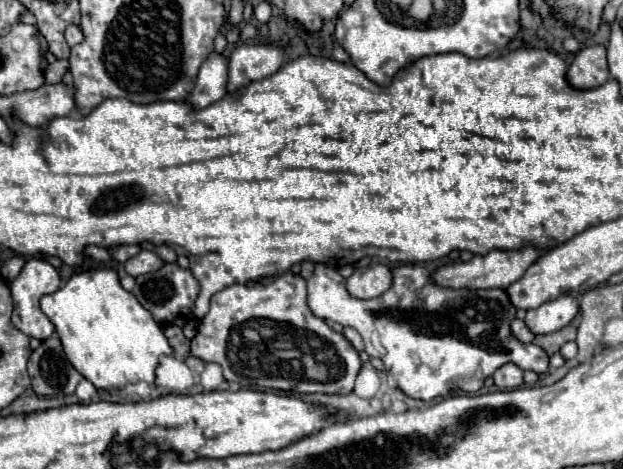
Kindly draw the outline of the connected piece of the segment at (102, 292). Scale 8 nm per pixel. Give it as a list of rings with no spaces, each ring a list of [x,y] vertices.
[[[102,268],[74,274],[64,288],[44,296],[40,304],[42,312],[56,326],[56,334],[60,336],[70,364],[100,392],[122,390],[136,382],[154,386],[158,358],[174,352],[162,326],[158,326],[152,314],[138,304],[132,292],[126,292],[120,286],[114,270]]]

